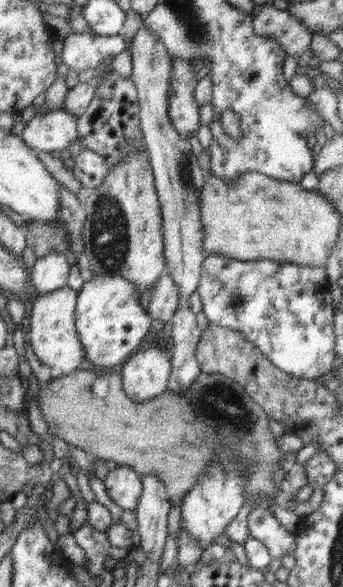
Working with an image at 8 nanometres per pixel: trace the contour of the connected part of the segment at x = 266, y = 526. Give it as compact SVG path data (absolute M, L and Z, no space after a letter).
M256 506L247 515L250 536L261 541L274 559L283 555L293 555L296 547L295 535L280 523L270 509Z

